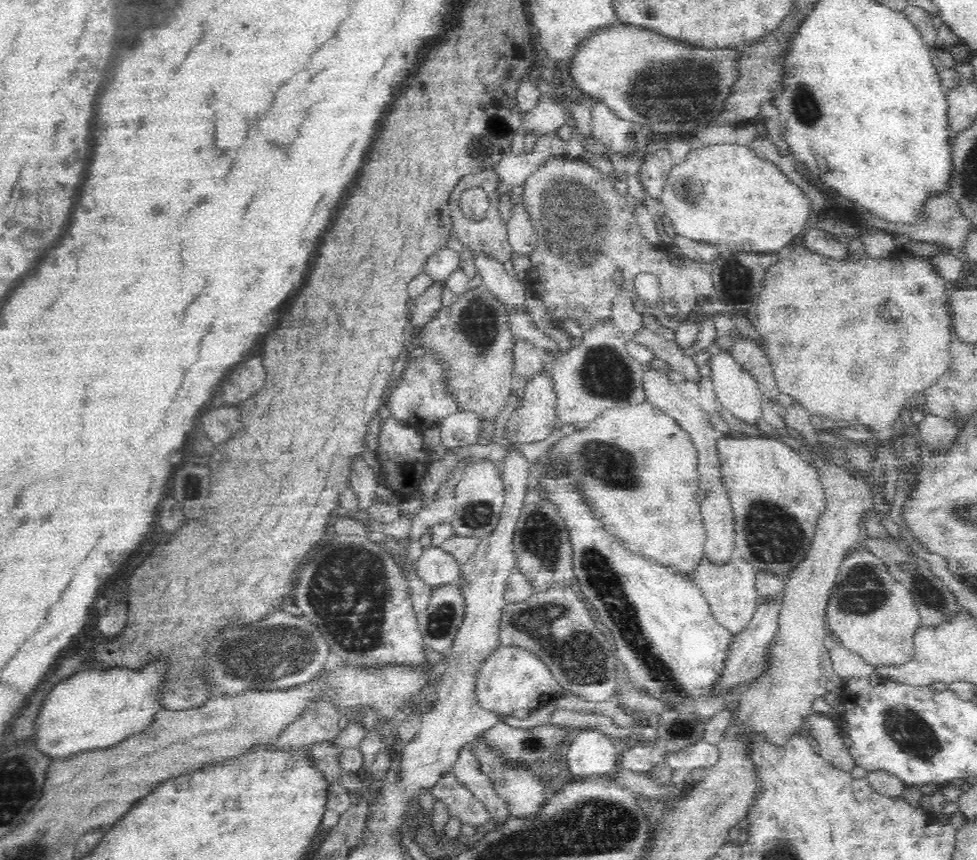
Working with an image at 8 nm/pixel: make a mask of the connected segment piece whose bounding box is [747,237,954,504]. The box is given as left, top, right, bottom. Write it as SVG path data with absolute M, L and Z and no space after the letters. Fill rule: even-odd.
M797 237L792 242L792 247L782 249L779 254L778 262L770 266L765 274L763 291L759 294L759 301L747 309L747 318L753 324L755 331L759 334L757 342L765 349L766 356L769 358L771 367L779 392L785 393L797 399L807 408L812 415L827 417L830 422L846 420L850 424L861 424L866 426L870 434L870 446L874 453L873 465L882 468L885 482L880 491L880 501L892 504L895 499L896 482L899 477L898 459L896 457L896 434L894 434L893 423L899 418L901 410L911 405L914 394L932 386L952 362L950 344L954 334L950 327L950 316L948 314L948 295L946 293L951 288L949 282L938 276L938 271L932 269L930 263L922 261L919 256L911 259L890 256L886 259L872 258L866 255L853 257L852 260L833 259L822 256L820 253L808 250L801 244L801 238Z

